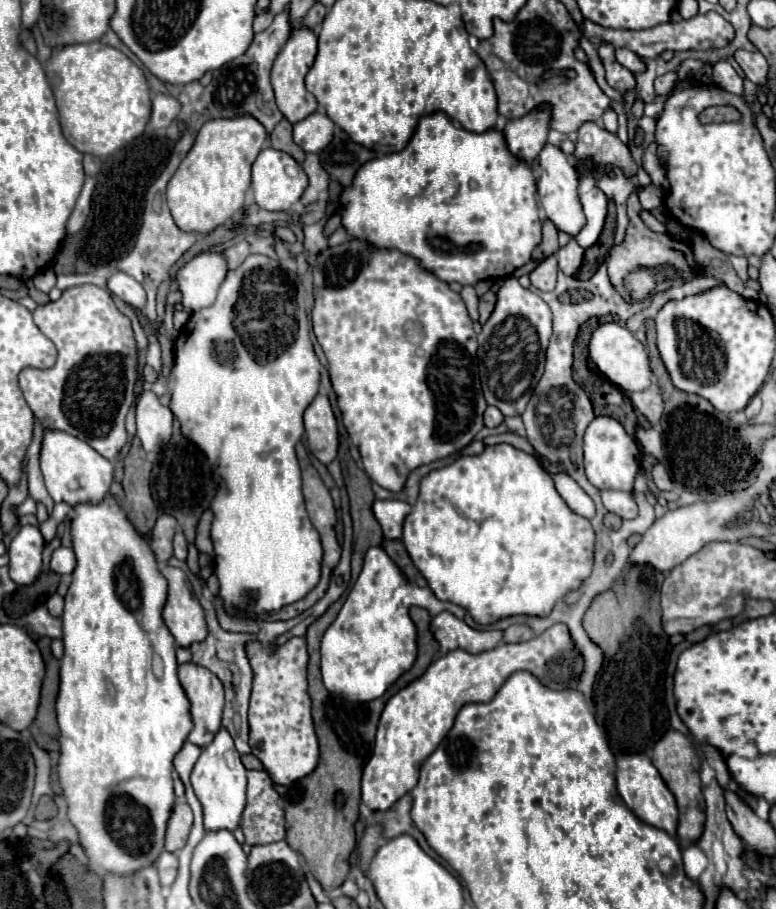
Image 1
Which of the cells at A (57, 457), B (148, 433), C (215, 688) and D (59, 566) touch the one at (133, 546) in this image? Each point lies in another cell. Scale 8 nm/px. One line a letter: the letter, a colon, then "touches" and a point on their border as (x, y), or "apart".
A: touches (92, 504)
B: apart
C: touches (188, 700)
D: touches (75, 558)

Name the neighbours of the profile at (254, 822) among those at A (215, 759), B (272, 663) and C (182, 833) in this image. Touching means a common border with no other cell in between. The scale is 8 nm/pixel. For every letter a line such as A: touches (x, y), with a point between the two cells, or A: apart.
A: touches (245, 797)
B: touches (268, 774)
C: apart

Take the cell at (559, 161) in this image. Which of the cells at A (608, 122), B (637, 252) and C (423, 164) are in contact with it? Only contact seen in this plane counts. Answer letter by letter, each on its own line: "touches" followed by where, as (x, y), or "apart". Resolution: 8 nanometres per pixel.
A: apart
B: apart
C: touches (535, 182)

